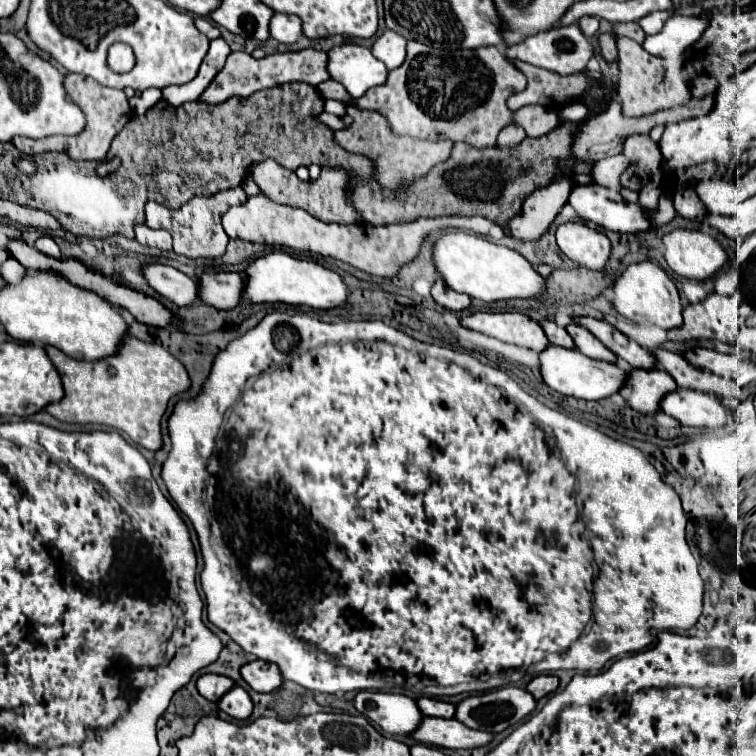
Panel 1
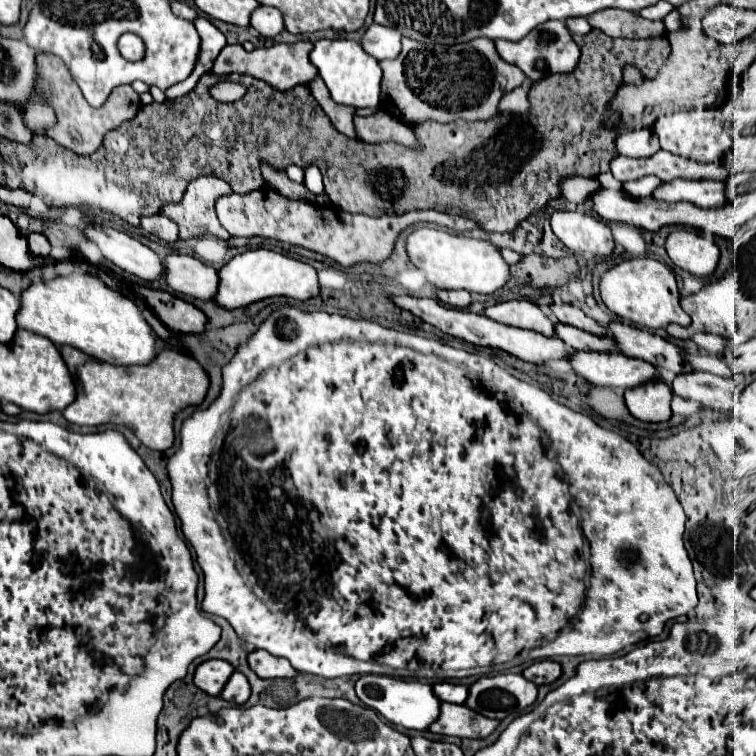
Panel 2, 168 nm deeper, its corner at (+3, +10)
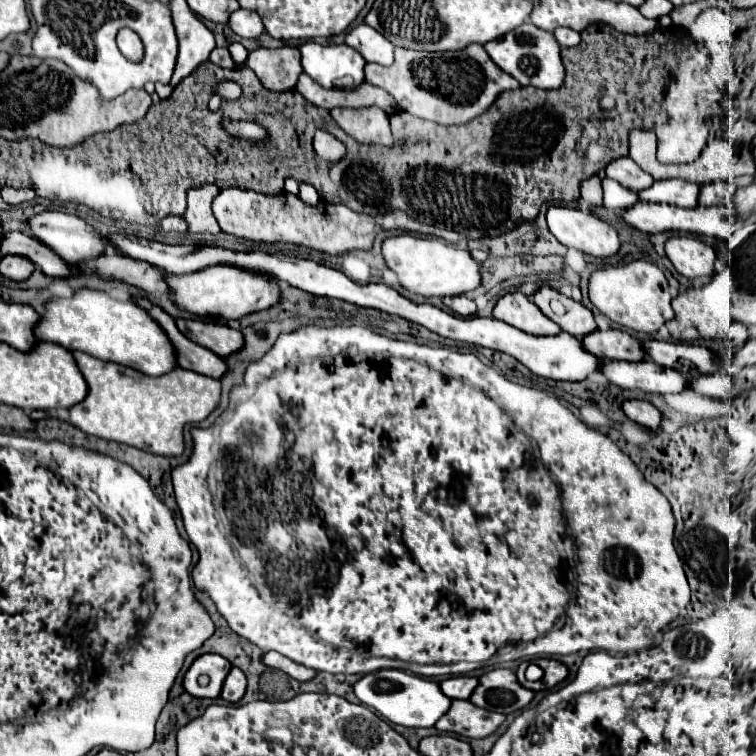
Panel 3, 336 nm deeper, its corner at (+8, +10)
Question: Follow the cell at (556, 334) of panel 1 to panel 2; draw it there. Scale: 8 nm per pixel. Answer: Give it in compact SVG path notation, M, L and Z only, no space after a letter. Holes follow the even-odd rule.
M558 323L556 325L556 335L574 351L600 351L600 353L608 353L616 349L616 341L614 337L598 337L592 333L586 333L582 329L576 327L568 327Z

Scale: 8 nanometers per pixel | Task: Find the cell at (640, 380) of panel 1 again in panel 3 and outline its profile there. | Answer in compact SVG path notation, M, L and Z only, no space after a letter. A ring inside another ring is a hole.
M643 399L625 401L625 403L623 403L623 411L625 411L625 415L627 415L631 421L635 421L635 423L647 427L647 429L657 429L659 423L661 423L661 413L659 413L659 409L657 409L653 403L643 401Z

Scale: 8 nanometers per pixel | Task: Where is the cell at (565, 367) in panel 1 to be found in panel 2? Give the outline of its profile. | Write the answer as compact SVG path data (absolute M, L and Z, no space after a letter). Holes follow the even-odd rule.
M576 351L572 353L570 363L578 375L602 387L632 389L636 385L660 379L660 373L656 371L654 365L642 359L626 357L622 353Z

